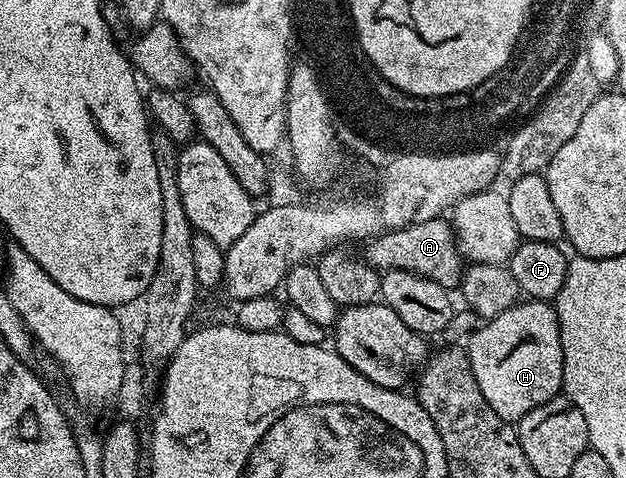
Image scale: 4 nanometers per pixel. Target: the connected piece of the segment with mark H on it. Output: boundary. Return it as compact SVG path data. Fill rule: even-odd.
M524 299L502 315L487 318L467 338L466 352L486 403L504 421L519 422L534 407L554 399L564 388L564 352L555 308L546 301Z

